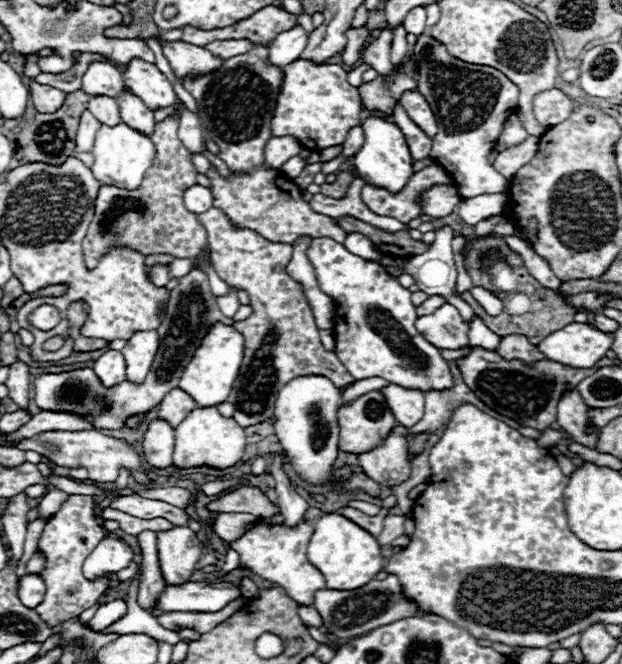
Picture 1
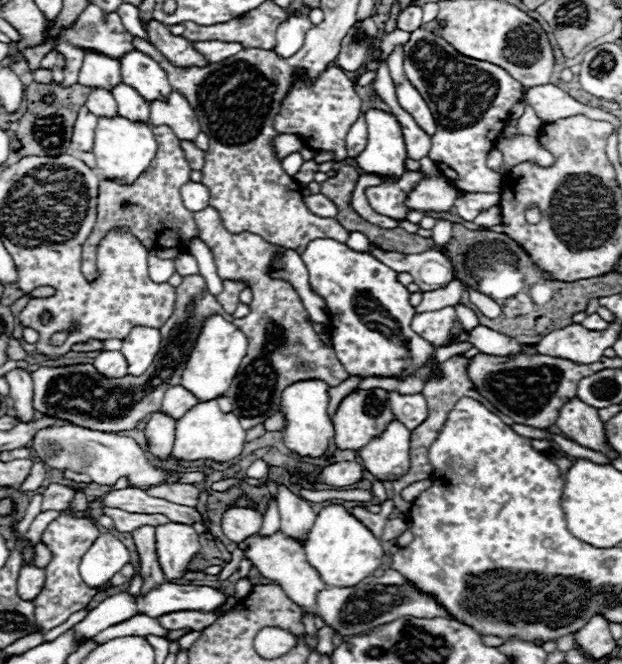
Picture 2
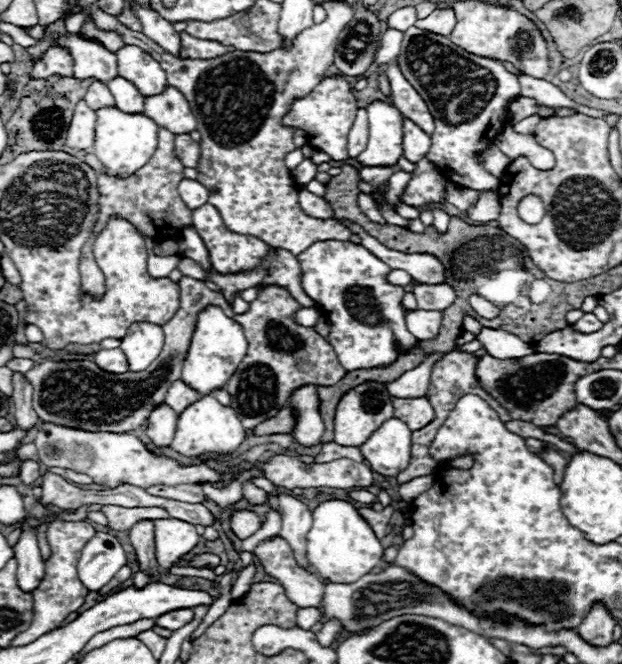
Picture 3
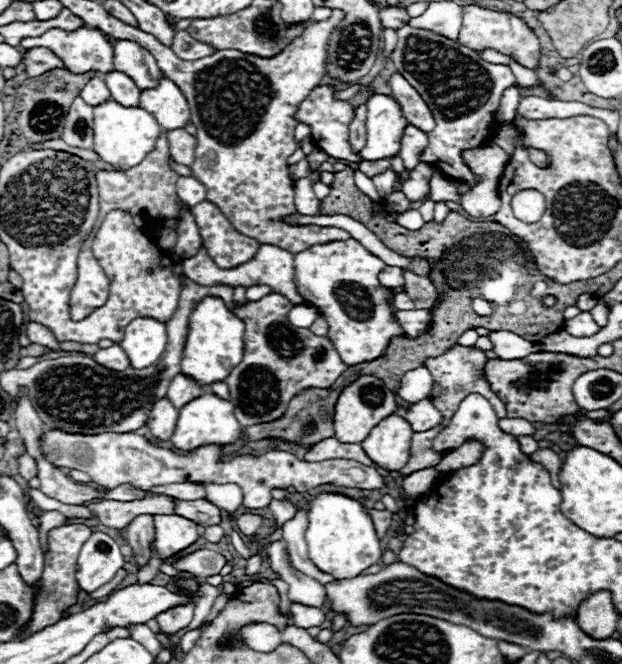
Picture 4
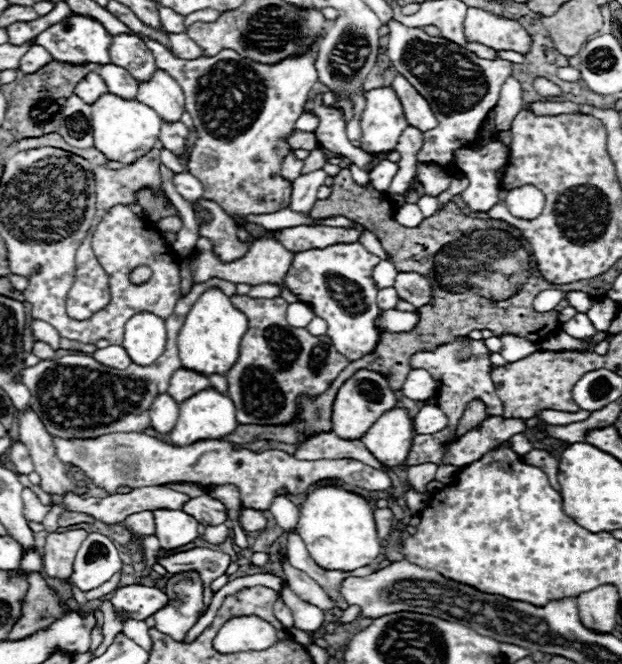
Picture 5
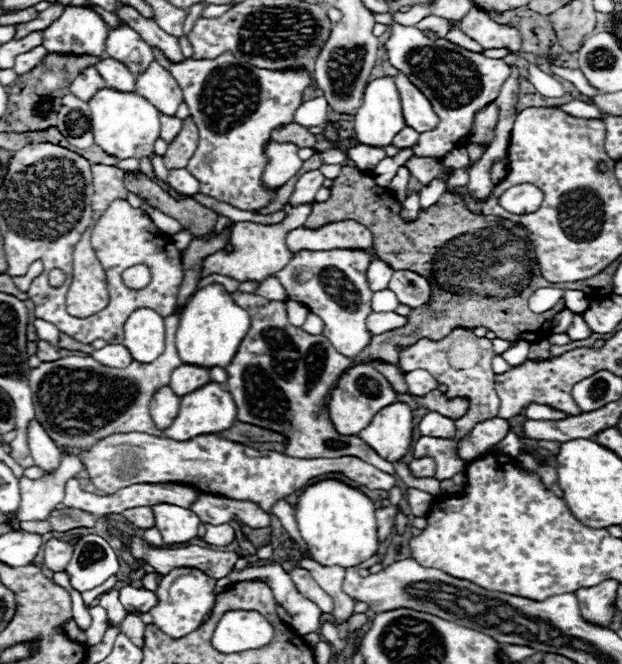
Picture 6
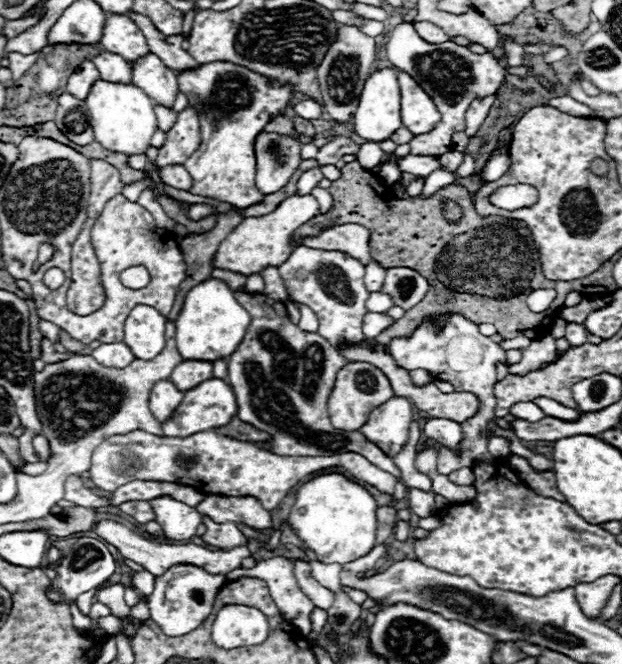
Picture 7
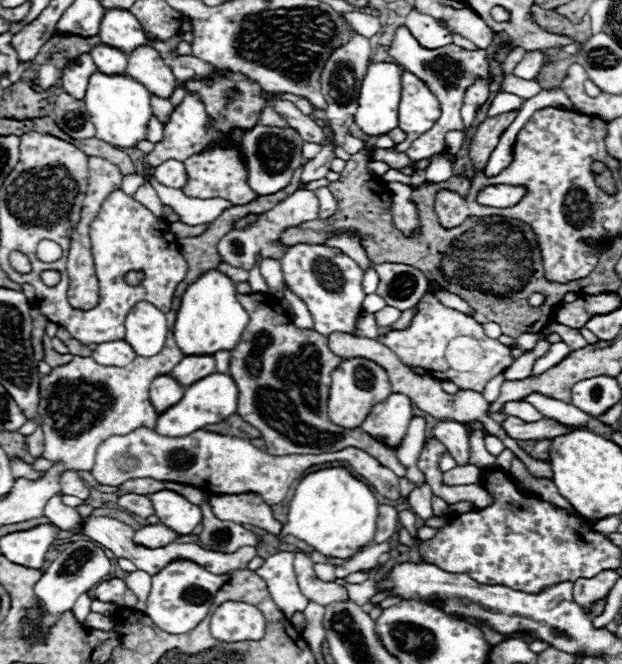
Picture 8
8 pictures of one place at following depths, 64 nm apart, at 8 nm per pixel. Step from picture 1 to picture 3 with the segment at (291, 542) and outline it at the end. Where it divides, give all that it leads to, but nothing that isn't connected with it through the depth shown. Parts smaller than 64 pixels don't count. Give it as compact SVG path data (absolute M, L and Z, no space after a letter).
M276 536L264 540L252 550L252 554L260 562L264 572L276 578L280 586L284 586L288 600L292 600L300 608L320 606L326 584L320 580L318 574L298 566L298 562L294 560L294 552L284 538Z

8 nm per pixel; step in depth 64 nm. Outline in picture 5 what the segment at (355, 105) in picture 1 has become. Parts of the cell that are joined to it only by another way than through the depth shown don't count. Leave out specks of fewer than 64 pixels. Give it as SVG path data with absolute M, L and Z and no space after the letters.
M322 94L314 96L312 100L306 100L304 112L312 112L318 118L318 128L314 130L314 136L320 146L330 150L334 156L348 158L358 168L366 170L366 164L372 162L376 156L368 156L362 148L356 148L350 144L346 136L346 120L342 108L330 108L322 104Z

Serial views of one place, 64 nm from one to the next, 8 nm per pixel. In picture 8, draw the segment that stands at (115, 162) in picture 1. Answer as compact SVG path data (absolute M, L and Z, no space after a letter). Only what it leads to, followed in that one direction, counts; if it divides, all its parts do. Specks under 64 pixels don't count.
M94 72L88 82L88 92L84 96L84 104L88 108L88 116L96 128L96 138L114 146L114 148L136 148L138 142L146 140L148 122L152 118L150 108L150 92L132 80L130 76L106 76L102 72Z

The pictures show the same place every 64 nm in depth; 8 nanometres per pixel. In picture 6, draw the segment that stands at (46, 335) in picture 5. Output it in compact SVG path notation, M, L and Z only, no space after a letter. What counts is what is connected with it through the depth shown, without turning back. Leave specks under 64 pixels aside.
M36 318L36 320L34 320L34 328L36 328L36 334L38 334L40 340L46 340L46 342L50 342L54 348L58 348L58 336L60 336L60 330L58 330L54 324Z

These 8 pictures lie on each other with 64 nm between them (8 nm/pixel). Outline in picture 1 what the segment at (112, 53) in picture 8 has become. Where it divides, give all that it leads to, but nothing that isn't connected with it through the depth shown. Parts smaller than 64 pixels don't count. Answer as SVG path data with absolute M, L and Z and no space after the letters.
M122 92L122 96L118 96L118 104L120 104L120 116L124 124L134 128L136 132L152 136L156 120L152 110L148 110L140 98L136 98L134 94Z

